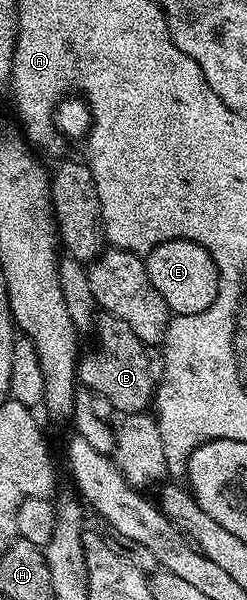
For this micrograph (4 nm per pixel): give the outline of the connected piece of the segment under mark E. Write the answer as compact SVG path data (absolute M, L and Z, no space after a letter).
M167 239L144 259L150 281L166 301L168 310L178 315L202 313L218 297L220 274L210 253L188 239Z

